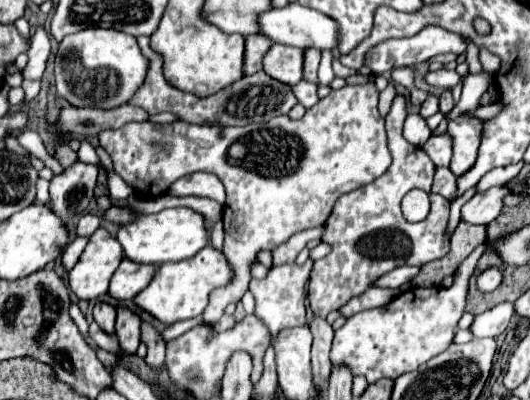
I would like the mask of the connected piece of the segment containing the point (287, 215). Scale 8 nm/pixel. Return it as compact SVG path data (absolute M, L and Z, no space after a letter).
M374 79L368 85L344 85L320 99L312 109L304 113L302 119L290 119L288 115L278 115L266 123L252 123L246 127L220 127L220 125L192 125L186 121L174 121L168 125L158 125L152 121L126 123L118 129L100 131L100 145L110 153L116 173L134 189L138 197L156 199L168 193L170 185L184 175L196 171L216 173L226 187L222 222L224 227L224 249L230 267L236 271L236 279L228 287L220 287L210 295L210 303L204 311L204 323L214 325L230 303L238 303L248 291L252 279L250 269L258 263L260 251L272 251L294 233L310 227L324 225L332 213L336 199L352 189L372 183L380 177L392 163L386 147L384 119L378 109L378 91L374 89Z

